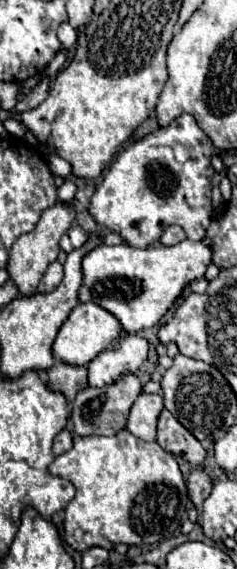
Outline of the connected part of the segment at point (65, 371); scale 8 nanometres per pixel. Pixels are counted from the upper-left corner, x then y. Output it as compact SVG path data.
M55 361L55 365L47 369L47 387L63 393L71 403L75 395L87 387L87 367L71 367Z

